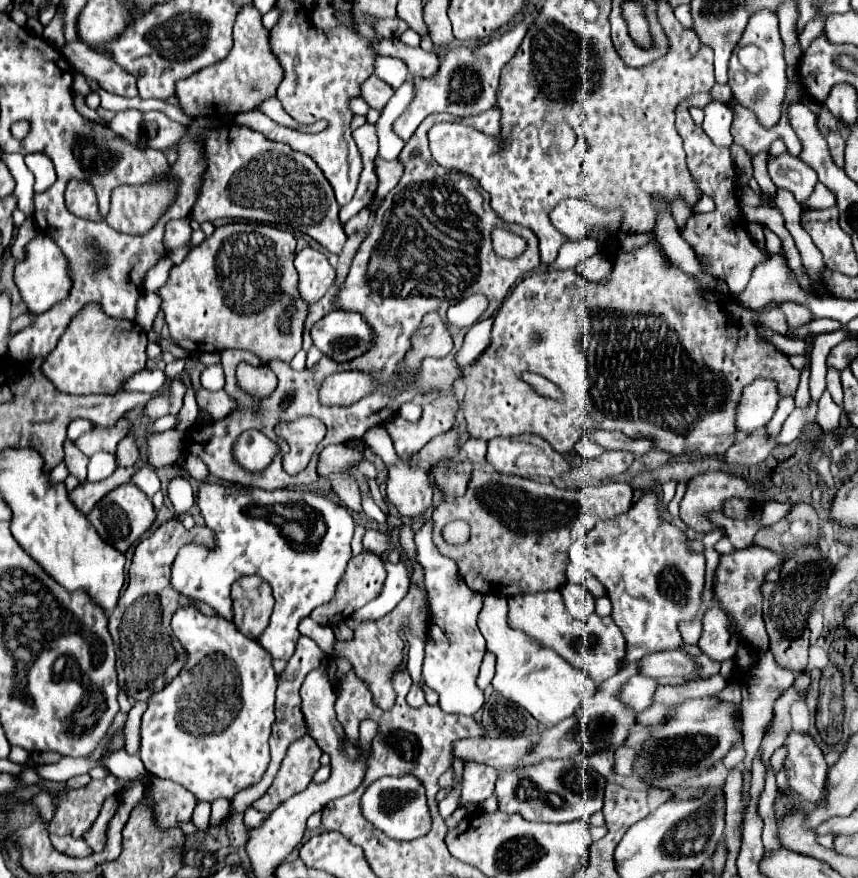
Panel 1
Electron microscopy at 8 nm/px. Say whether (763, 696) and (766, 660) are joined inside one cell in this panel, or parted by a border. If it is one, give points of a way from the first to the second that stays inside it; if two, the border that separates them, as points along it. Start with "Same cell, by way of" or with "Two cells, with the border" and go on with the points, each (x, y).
Same cell, by way of (767, 678)

